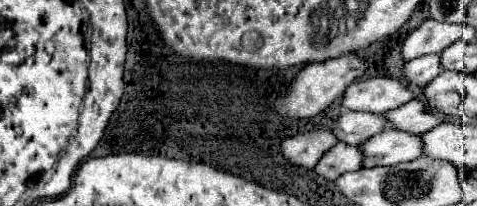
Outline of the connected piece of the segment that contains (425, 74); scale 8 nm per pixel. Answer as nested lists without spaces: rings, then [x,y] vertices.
[[[425,55],[425,57],[417,57],[413,61],[407,61],[403,65],[403,73],[411,85],[425,87],[431,79],[435,79],[441,73],[439,55]]]

